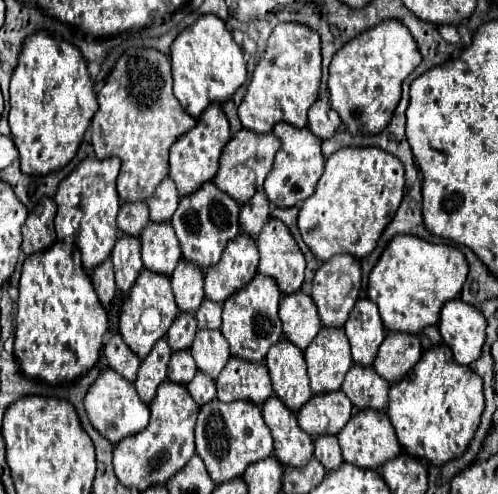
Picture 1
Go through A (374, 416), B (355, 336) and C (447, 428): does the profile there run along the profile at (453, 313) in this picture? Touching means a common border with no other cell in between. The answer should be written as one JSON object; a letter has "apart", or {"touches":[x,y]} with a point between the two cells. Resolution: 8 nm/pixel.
{"A":"apart","B":"apart","C":{"touches":[454,357]}}

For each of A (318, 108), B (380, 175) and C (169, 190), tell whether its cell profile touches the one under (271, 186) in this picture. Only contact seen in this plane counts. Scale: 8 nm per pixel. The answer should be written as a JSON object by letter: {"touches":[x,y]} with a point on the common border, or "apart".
{"A":{"touches":[314,133]},"B":{"touches":[316,185]},"C":"apart"}

